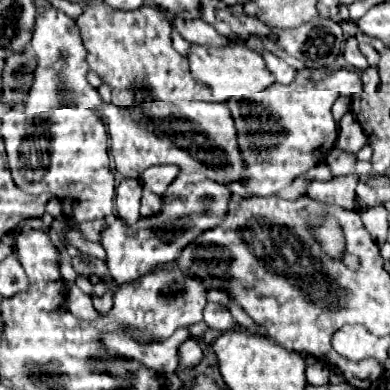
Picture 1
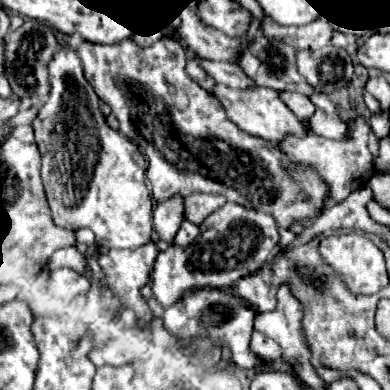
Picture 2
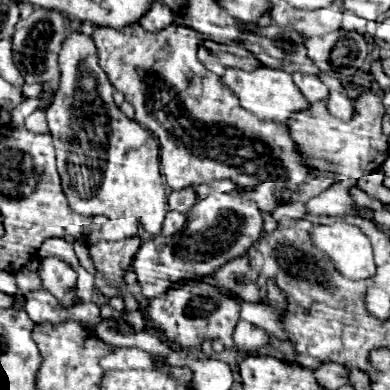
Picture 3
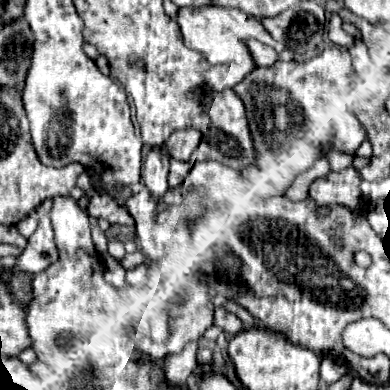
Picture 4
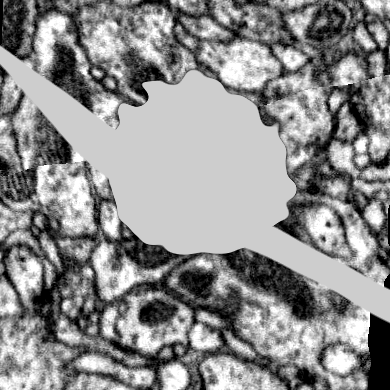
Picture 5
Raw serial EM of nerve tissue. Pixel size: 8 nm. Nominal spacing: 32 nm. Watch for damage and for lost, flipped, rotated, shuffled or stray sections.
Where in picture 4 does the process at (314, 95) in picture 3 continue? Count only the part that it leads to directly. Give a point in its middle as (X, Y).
(265, 56)

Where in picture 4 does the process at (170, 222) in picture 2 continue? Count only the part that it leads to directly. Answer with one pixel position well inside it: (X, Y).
(154, 170)

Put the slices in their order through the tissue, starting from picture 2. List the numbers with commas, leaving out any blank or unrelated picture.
2, 3, 5, 1, 4

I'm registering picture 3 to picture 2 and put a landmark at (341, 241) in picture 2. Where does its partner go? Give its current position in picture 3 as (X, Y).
(328, 228)

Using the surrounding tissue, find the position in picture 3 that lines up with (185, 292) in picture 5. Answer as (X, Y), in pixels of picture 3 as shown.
(228, 289)

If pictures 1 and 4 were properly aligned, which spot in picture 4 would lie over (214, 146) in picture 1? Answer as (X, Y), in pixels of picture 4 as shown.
(229, 134)

